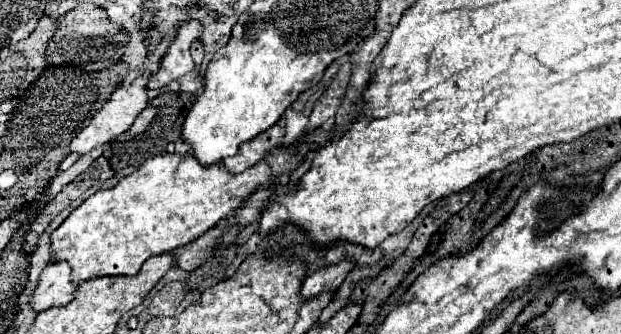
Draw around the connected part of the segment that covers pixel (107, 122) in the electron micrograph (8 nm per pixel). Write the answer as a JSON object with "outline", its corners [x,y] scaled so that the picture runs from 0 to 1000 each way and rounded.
{"outline":[[[224,228],[224,234],[221,234],[217,246],[211,246],[208,257],[192,257],[192,263],[182,275],[179,299],[153,341],[153,353],[147,359],[147,371],[118,413],[118,425],[114,425],[114,455],[140,461],[143,449],[150,449],[150,443],[156,443],[156,437],[166,437],[169,425],[182,419],[185,407],[198,401],[201,389],[208,389],[211,371],[217,365],[217,353],[221,353],[221,347],[237,323],[237,311],[240,311],[237,246],[240,246],[240,228]]]}

